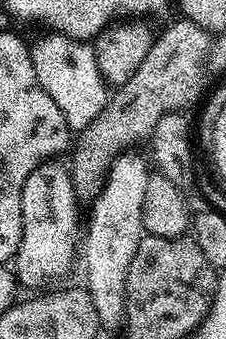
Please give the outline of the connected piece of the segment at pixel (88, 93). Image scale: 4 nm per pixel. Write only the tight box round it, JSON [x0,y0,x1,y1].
[33,34,111,133]

